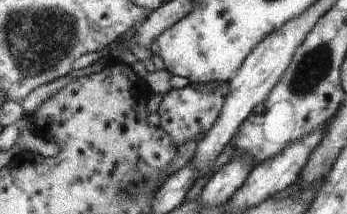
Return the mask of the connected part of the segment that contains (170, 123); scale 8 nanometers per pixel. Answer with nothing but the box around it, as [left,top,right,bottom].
[158,83,227,147]

